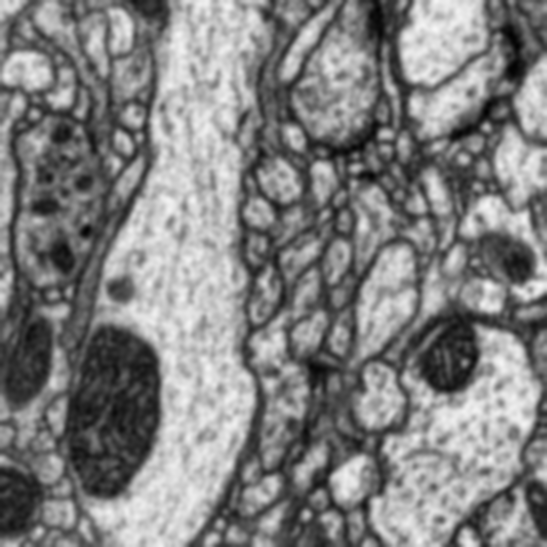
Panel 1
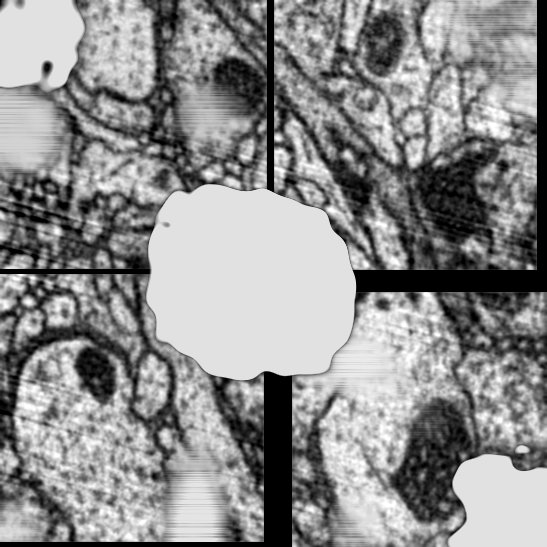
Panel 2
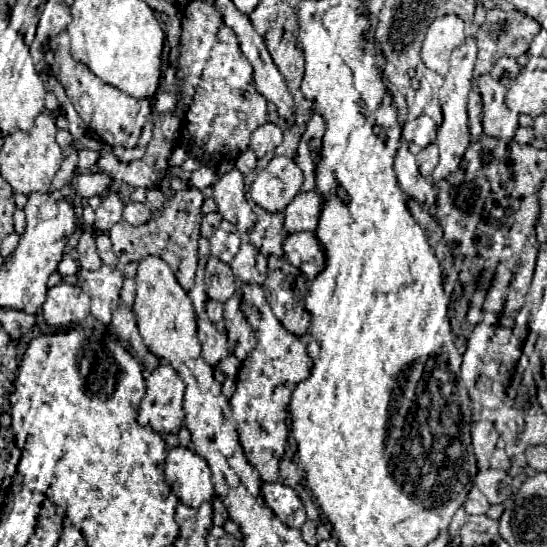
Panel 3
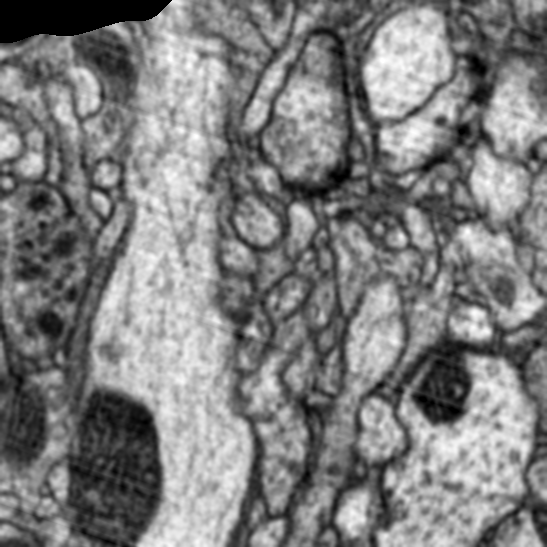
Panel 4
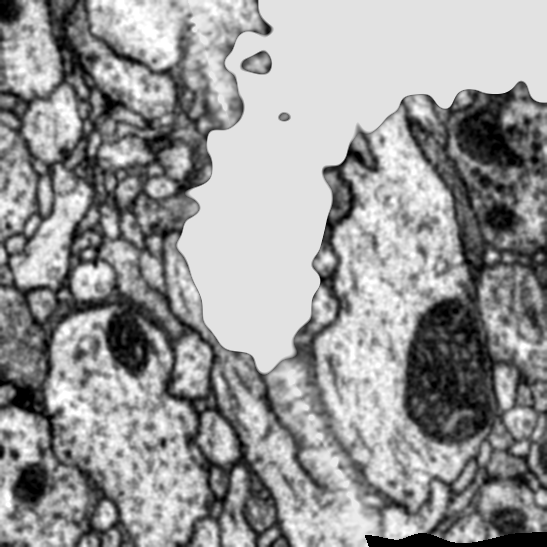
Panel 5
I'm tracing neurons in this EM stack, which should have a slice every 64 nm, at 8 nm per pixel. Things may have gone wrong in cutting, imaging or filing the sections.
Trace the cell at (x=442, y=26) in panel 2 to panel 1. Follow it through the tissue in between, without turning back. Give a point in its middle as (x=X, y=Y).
(x=121, y=27)

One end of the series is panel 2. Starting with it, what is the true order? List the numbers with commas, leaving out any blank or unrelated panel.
2, 5, 3, 4, 1

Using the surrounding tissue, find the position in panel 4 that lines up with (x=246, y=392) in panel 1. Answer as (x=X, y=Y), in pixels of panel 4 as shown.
(x=244, y=440)

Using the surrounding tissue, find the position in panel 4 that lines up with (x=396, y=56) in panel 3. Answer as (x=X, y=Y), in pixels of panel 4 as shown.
(x=127, y=97)

